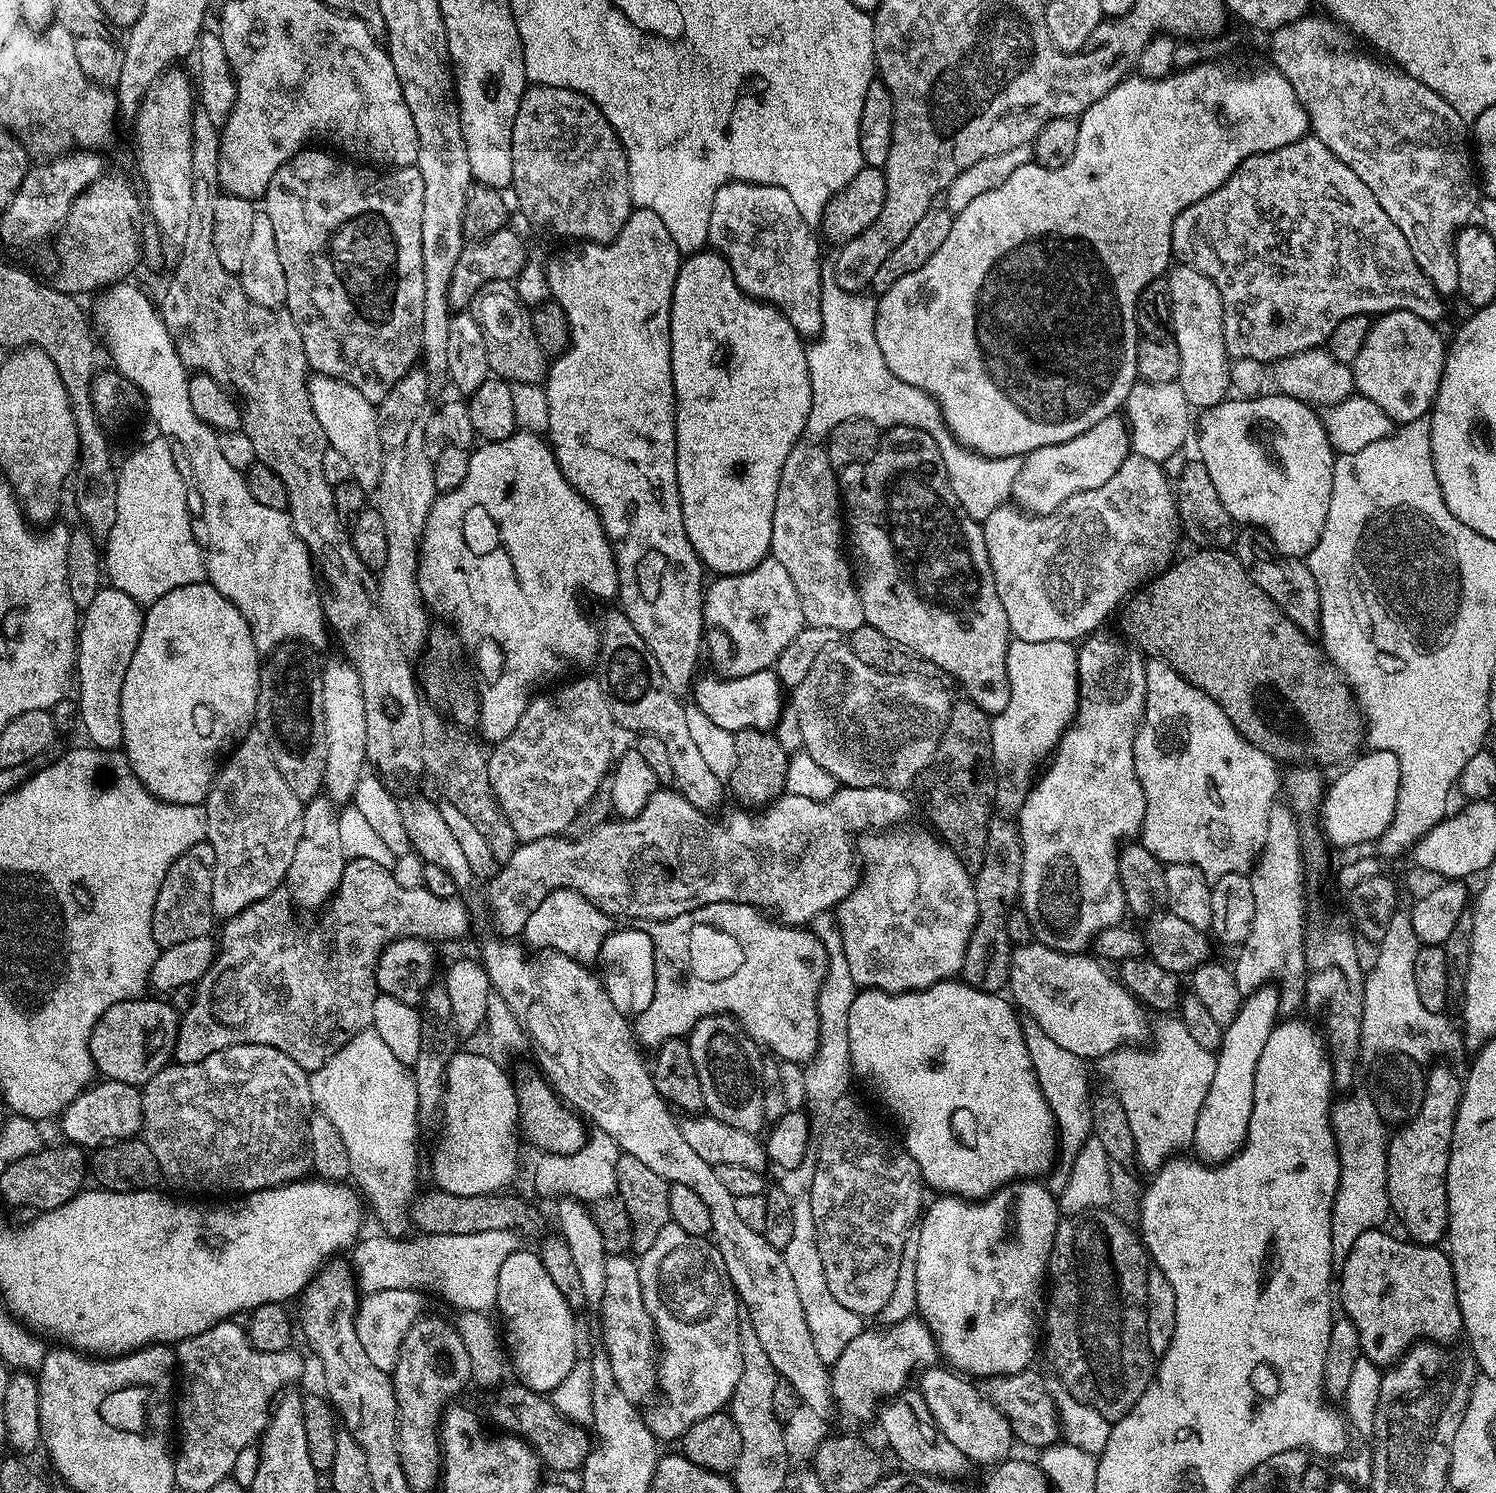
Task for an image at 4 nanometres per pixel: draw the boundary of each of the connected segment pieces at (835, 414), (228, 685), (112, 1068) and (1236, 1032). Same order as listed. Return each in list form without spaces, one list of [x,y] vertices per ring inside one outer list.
[[[824,266],[820,269],[820,301],[822,302],[822,330],[820,335],[815,337],[806,348],[808,373],[812,387],[807,435],[812,438],[826,438],[832,433],[834,426],[847,420],[869,420],[881,430],[896,426],[921,428],[926,430],[926,434],[930,434],[930,438],[934,438],[934,442],[938,442],[938,450],[942,454],[949,474],[950,486],[962,510],[966,510],[970,518],[982,522],[990,514],[994,514],[996,508],[1005,507],[1012,493],[1012,483],[1021,466],[1021,457],[981,456],[979,452],[974,452],[956,443],[956,437],[948,431],[948,425],[944,423],[940,407],[925,392],[910,386],[910,382],[902,382],[902,378],[898,378],[890,370],[890,366],[886,366],[886,358],[882,358],[882,350],[878,350],[876,300],[871,295],[842,290],[842,286],[838,286],[836,281],[835,271],[831,267]]]
[[[207,582],[178,586],[157,600],[147,605],[142,626],[142,638],[138,638],[138,650],[134,650],[134,658],[130,658],[130,666],[126,670],[126,682],[122,682],[122,734],[124,742],[122,751],[128,757],[128,765],[142,782],[142,786],[151,796],[165,800],[167,804],[203,804],[212,789],[218,769],[222,764],[220,752],[227,753],[247,732],[253,731],[256,723],[256,703],[258,702],[258,686],[260,685],[260,669],[262,654],[256,649],[254,638],[250,634],[250,626],[246,618],[232,605],[225,596],[218,594],[214,585]]]
[[[144,999],[118,1002],[98,1018],[90,1034],[90,1058],[103,1079],[143,1086],[173,1059],[180,1016],[164,1001],[167,999]]]
[[[1264,985],[1246,996],[1232,1023],[1224,1028],[1223,1040],[1216,1053],[1215,1072],[1206,1099],[1202,1102],[1202,1109],[1198,1112],[1195,1123],[1195,1138],[1192,1143],[1197,1159],[1210,1166],[1231,1160],[1243,1148],[1245,1138],[1248,1137],[1250,1114],[1253,1113],[1254,1072],[1257,1070],[1258,1059],[1262,1056],[1262,1049],[1275,1028],[1280,1016],[1280,993],[1275,985]]]

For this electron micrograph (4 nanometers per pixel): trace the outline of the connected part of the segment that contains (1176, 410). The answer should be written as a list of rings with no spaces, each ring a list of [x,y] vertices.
[[[1134,383],[1126,401],[1131,451],[1142,458],[1157,462],[1170,459],[1188,440],[1188,412],[1190,413],[1190,405],[1186,402],[1179,383]]]

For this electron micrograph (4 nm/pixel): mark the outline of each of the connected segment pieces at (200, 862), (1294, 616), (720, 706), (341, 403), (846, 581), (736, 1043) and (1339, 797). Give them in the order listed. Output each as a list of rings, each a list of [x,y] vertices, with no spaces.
[[[205,842],[190,846],[190,850],[183,852],[172,863],[170,870],[166,870],[166,878],[162,878],[152,915],[152,933],[157,949],[178,946],[178,942],[190,942],[190,938],[207,936],[213,931],[212,879],[215,865],[216,851]]]
[[[1244,526],[1236,533],[1234,551],[1250,579],[1260,587],[1309,638],[1320,630],[1320,599],[1314,574],[1310,574],[1307,563],[1294,556],[1283,556],[1272,544],[1272,539],[1260,528]]]
[[[775,671],[755,672],[745,676],[733,676],[716,680],[697,679],[694,684],[696,696],[694,702],[706,714],[706,718],[712,719],[722,730],[730,730],[736,733],[743,728],[775,729],[780,720],[782,703],[780,704],[780,692],[782,685],[776,677]]]
[[[319,374],[309,379],[308,393],[312,395],[312,409],[318,422],[322,422],[322,430],[328,439],[329,448],[339,450],[346,457],[352,471],[352,480],[364,493],[371,494],[378,486],[378,478],[382,478],[384,465],[382,438],[378,438],[377,405],[362,398],[362,394],[354,390],[354,386],[338,378]]]
[[[801,442],[790,450],[786,466],[782,466],[782,478],[778,482],[778,498],[774,502],[774,526],[772,527],[772,547],[770,554],[782,562],[798,598],[802,602],[802,614],[807,627],[826,626],[826,630],[838,630],[847,634],[858,630],[864,622],[864,611],[860,601],[857,581],[852,581],[852,568],[844,557],[846,544],[842,539],[842,497],[837,469],[833,468],[828,449],[820,442]]]
[[[727,1014],[702,1018],[686,1039],[690,1058],[694,1058],[694,1070],[698,1070],[707,1115],[726,1122],[726,1126],[738,1126],[738,1130],[759,1133],[764,1120],[764,1088],[760,1082],[762,1053],[758,1045],[745,1034],[739,1022]]]
[[[1368,750],[1365,753],[1365,756],[1357,755],[1347,765],[1349,768],[1333,784],[1327,785],[1322,797],[1322,830],[1331,845],[1379,841],[1392,821],[1400,785],[1398,758],[1394,758],[1390,750]]]

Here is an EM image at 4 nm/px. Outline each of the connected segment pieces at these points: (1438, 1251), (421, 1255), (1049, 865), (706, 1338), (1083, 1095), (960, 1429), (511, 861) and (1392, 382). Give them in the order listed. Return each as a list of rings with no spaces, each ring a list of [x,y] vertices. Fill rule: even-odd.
[[[1371,1228],[1366,1234],[1358,1237],[1358,1242],[1354,1242],[1354,1246],[1350,1246],[1350,1254],[1346,1258],[1344,1264],[1338,1268],[1338,1304],[1344,1307],[1343,1315],[1351,1320],[1352,1324],[1358,1330],[1358,1338],[1360,1339],[1361,1353],[1367,1359],[1375,1362],[1377,1366],[1391,1366],[1400,1360],[1402,1356],[1417,1342],[1435,1342],[1445,1346],[1461,1339],[1464,1330],[1464,1319],[1462,1318],[1462,1310],[1458,1306],[1458,1298],[1456,1297],[1456,1275],[1452,1269],[1452,1257],[1443,1247],[1433,1246],[1431,1244],[1417,1244],[1407,1238],[1399,1240],[1396,1236],[1384,1232],[1380,1228]]]
[[[513,1229],[486,1230],[478,1234],[393,1237],[375,1234],[353,1247],[354,1272],[363,1293],[414,1289],[440,1294],[461,1311],[487,1311],[497,1307],[498,1272],[502,1262],[518,1249]]]
[[[1096,634],[1091,638],[1085,639],[1079,645],[1078,651],[1076,652],[1078,711],[1074,717],[1074,723],[1061,736],[1059,744],[1054,749],[1054,755],[1047,765],[1049,768],[1046,769],[1047,767],[1045,767],[1043,769],[1043,772],[1045,771],[1044,777],[1042,777],[1042,772],[1039,779],[1033,783],[1032,789],[1028,791],[1028,796],[1024,799],[1024,804],[1020,807],[1018,813],[1020,846],[1022,848],[1022,870],[1018,904],[1019,907],[1024,909],[1026,918],[1030,922],[1033,937],[1039,943],[1050,946],[1056,952],[1083,953],[1087,949],[1084,947],[1087,944],[1089,947],[1095,941],[1099,932],[1107,928],[1113,928],[1115,924],[1121,923],[1125,919],[1124,916],[1126,916],[1124,891],[1122,890],[1122,882],[1118,878],[1118,858],[1120,857],[1122,845],[1141,835],[1144,826],[1144,815],[1146,814],[1146,798],[1144,797],[1142,786],[1138,782],[1138,774],[1134,770],[1134,752],[1132,750],[1132,739],[1136,736],[1136,725],[1144,713],[1146,688],[1144,666],[1146,660],[1135,647],[1129,646],[1123,639],[1120,640],[1103,640],[1100,634]]]
[[[669,1222],[662,1230],[662,1234],[658,1234],[658,1238],[654,1238],[654,1246],[650,1246],[650,1250],[646,1250],[639,1257],[638,1267],[642,1286],[642,1302],[650,1314],[654,1336],[658,1341],[658,1392],[664,1395],[664,1400],[658,1401],[649,1412],[646,1412],[648,1428],[657,1441],[679,1441],[686,1434],[686,1430],[690,1430],[690,1426],[694,1426],[694,1422],[721,1411],[731,1401],[734,1390],[738,1386],[738,1378],[742,1378],[742,1346],[740,1345],[742,1305],[737,1297],[736,1287],[730,1282],[730,1274],[726,1274],[726,1262],[722,1262],[722,1254],[716,1249],[715,1243],[703,1236],[686,1234],[686,1230],[682,1230],[682,1226],[677,1224]]]
[[[1025,1019],[1023,1025],[1026,1050],[1030,1054],[1030,1062],[1034,1066],[1038,1086],[1056,1120],[1058,1159],[1055,1161],[1054,1171],[1047,1177],[1046,1187],[1053,1196],[1059,1198],[1066,1190],[1067,1183],[1070,1182],[1078,1152],[1092,1136],[1092,1096],[1090,1091],[1088,1092],[1089,1065],[1078,1054],[1070,1054],[1070,1050],[1058,1046],[1058,1042],[1053,1042],[1042,1031],[1042,1026],[1038,1026],[1038,1022]]]
[[[929,1366],[919,1373],[920,1384],[918,1390],[922,1394],[922,1398],[926,1398],[926,1406],[930,1410],[930,1414],[934,1418],[936,1425],[940,1427],[940,1433],[953,1443],[958,1450],[967,1459],[976,1465],[984,1464],[986,1468],[995,1466],[1011,1455],[1012,1444],[1014,1445],[1014,1437],[1012,1428],[999,1410],[988,1400],[987,1395],[983,1391],[980,1392],[975,1388],[971,1379],[965,1378],[961,1373],[953,1370],[951,1367]]]
[[[840,786],[837,787],[836,793],[834,793],[833,796],[829,797],[828,800],[815,800],[814,798],[802,798],[801,796],[790,796],[785,794],[783,796],[779,796],[777,800],[772,801],[771,804],[767,805],[767,807],[765,807],[762,811],[759,811],[757,814],[749,814],[747,811],[744,811],[745,813],[736,812],[733,814],[732,817],[729,818],[729,820],[720,821],[711,820],[711,818],[708,817],[711,815],[709,815],[707,811],[695,808],[694,805],[692,805],[690,802],[686,802],[686,798],[680,795],[680,793],[675,790],[657,790],[655,794],[653,794],[653,796],[650,798],[650,802],[646,802],[646,806],[642,806],[642,810],[639,812],[638,815],[633,816],[631,818],[609,819],[607,824],[598,826],[590,834],[586,834],[580,840],[569,840],[567,838],[547,836],[546,838],[538,838],[537,840],[526,840],[517,843],[516,849],[514,850],[514,854],[510,854],[510,858],[499,869],[498,874],[491,877],[491,879],[487,881],[488,908],[490,911],[492,911],[492,920],[494,923],[496,923],[497,930],[500,931],[502,935],[504,935],[501,936],[504,938],[519,937],[521,933],[523,933],[524,927],[526,926],[526,918],[530,918],[530,914],[534,914],[534,910],[538,910],[538,906],[542,902],[542,898],[546,898],[549,894],[551,894],[551,892],[553,892],[554,890],[558,890],[559,888],[569,888],[570,890],[574,890],[578,894],[582,894],[582,898],[586,898],[591,904],[601,908],[601,910],[603,910],[603,912],[605,912],[608,916],[611,916],[613,918],[625,916],[626,919],[633,920],[633,922],[639,922],[642,920],[669,920],[670,918],[678,918],[678,914],[686,914],[687,912],[693,912],[694,910],[698,910],[699,908],[705,908],[706,906],[710,906],[711,904],[717,904],[718,902],[734,902],[735,904],[749,904],[750,907],[758,908],[761,912],[765,914],[771,914],[781,924],[787,924],[789,926],[808,926],[811,925],[813,918],[816,917],[818,914],[822,914],[823,912],[832,912],[833,909],[835,909],[837,905],[839,905],[840,901],[844,900],[845,897],[849,896],[849,894],[852,893],[853,888],[855,888],[858,883],[858,864],[857,861],[854,859],[854,836],[852,840],[852,836],[848,832],[857,831],[856,833],[859,833],[861,830],[864,830],[859,830],[859,828],[864,828],[867,825],[872,826],[873,828],[871,829],[874,830],[882,830],[885,829],[887,826],[895,825],[897,823],[897,821],[895,822],[895,820],[898,819],[899,816],[906,815],[908,812],[908,800],[904,796],[907,795],[905,795],[905,793],[899,788],[883,788],[882,786],[866,786],[865,788],[845,788],[843,786]]]
[[[1386,312],[1372,320],[1372,328],[1366,334],[1366,342],[1362,342],[1362,350],[1351,364],[1352,382],[1355,391],[1361,396],[1370,398],[1374,406],[1382,406],[1382,410],[1397,425],[1403,426],[1423,420],[1429,415],[1432,402],[1438,394],[1438,386],[1444,369],[1446,340],[1435,332],[1429,321],[1418,318],[1409,312]]]

